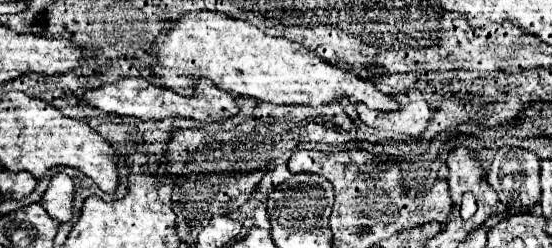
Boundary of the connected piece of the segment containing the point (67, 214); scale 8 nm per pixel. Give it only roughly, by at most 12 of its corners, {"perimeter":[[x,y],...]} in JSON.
{"perimeter":[[55,173],[39,203],[55,221],[73,213],[73,181]]}

